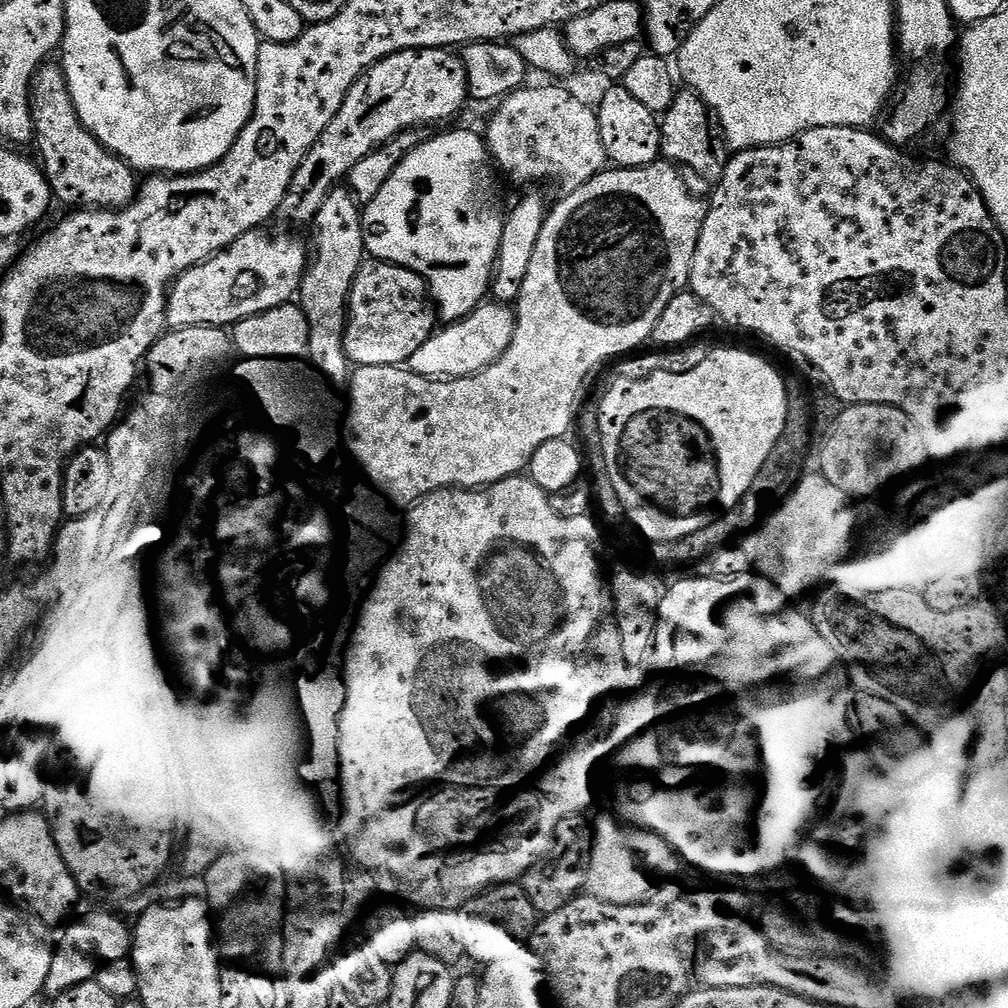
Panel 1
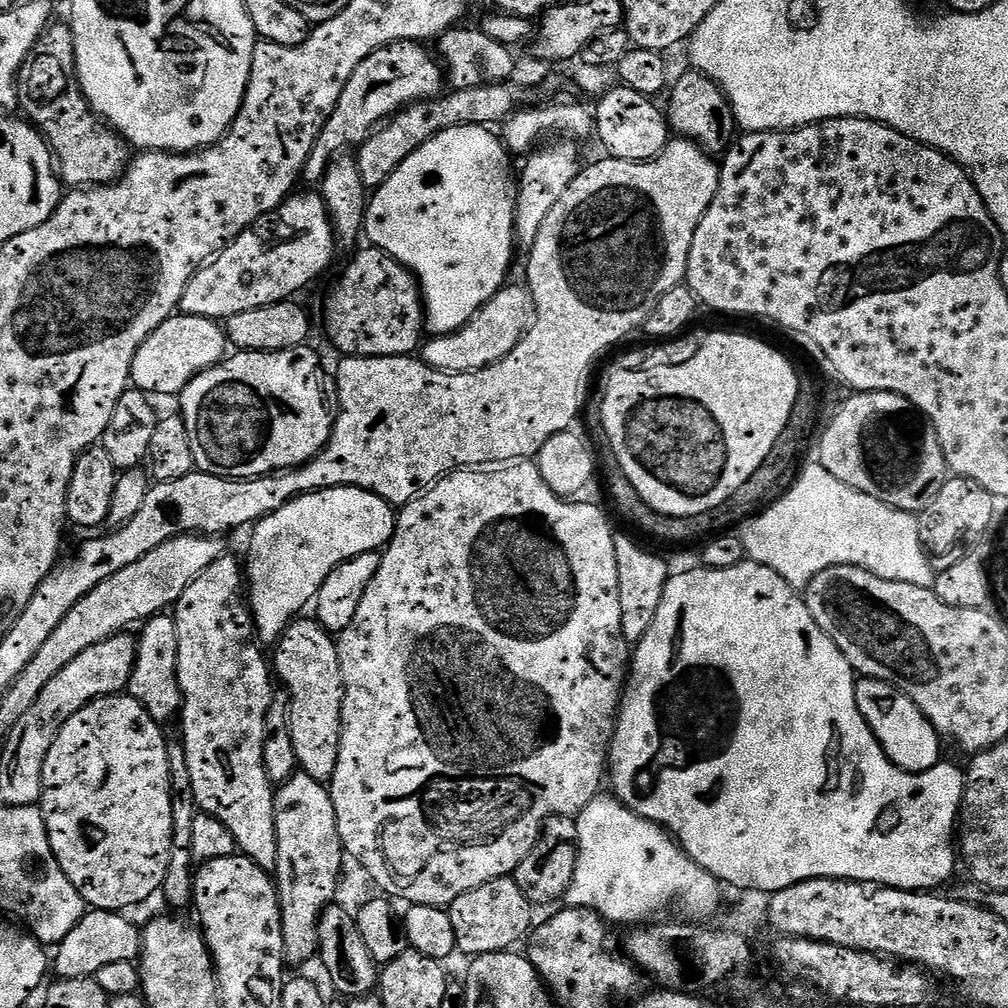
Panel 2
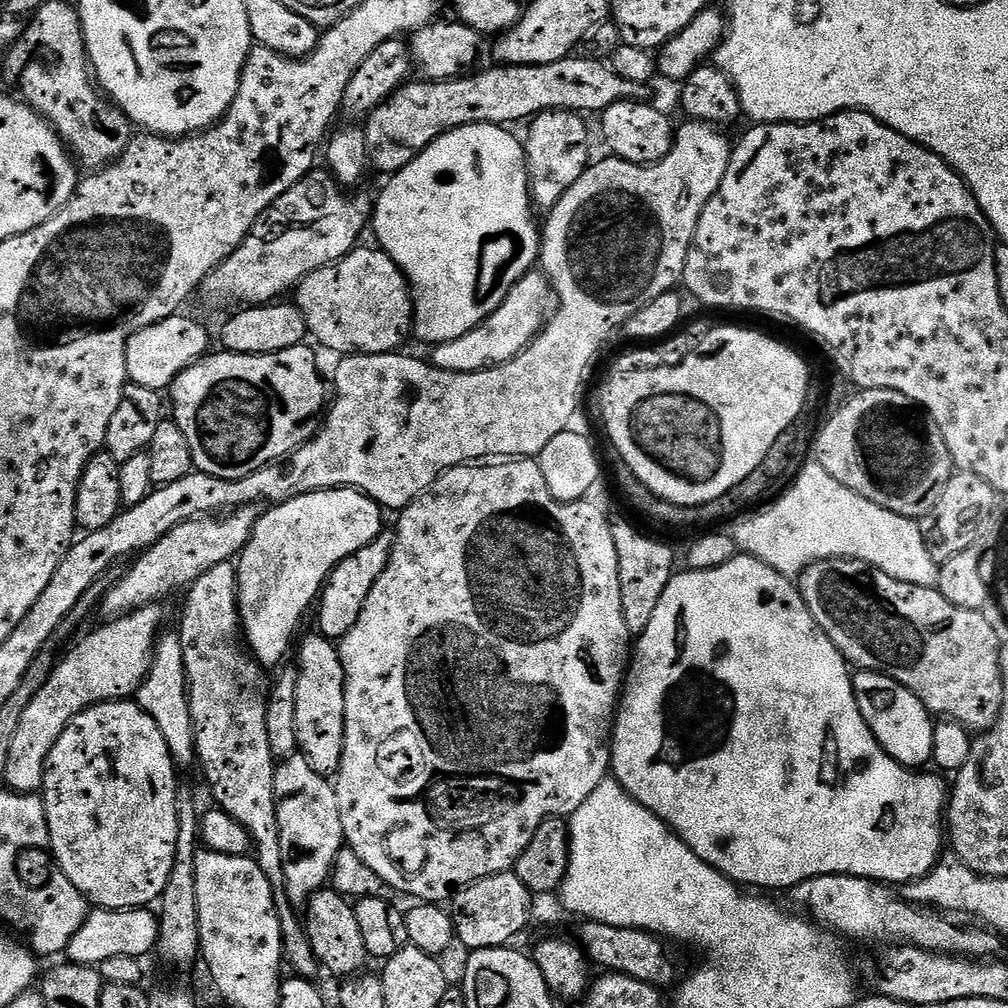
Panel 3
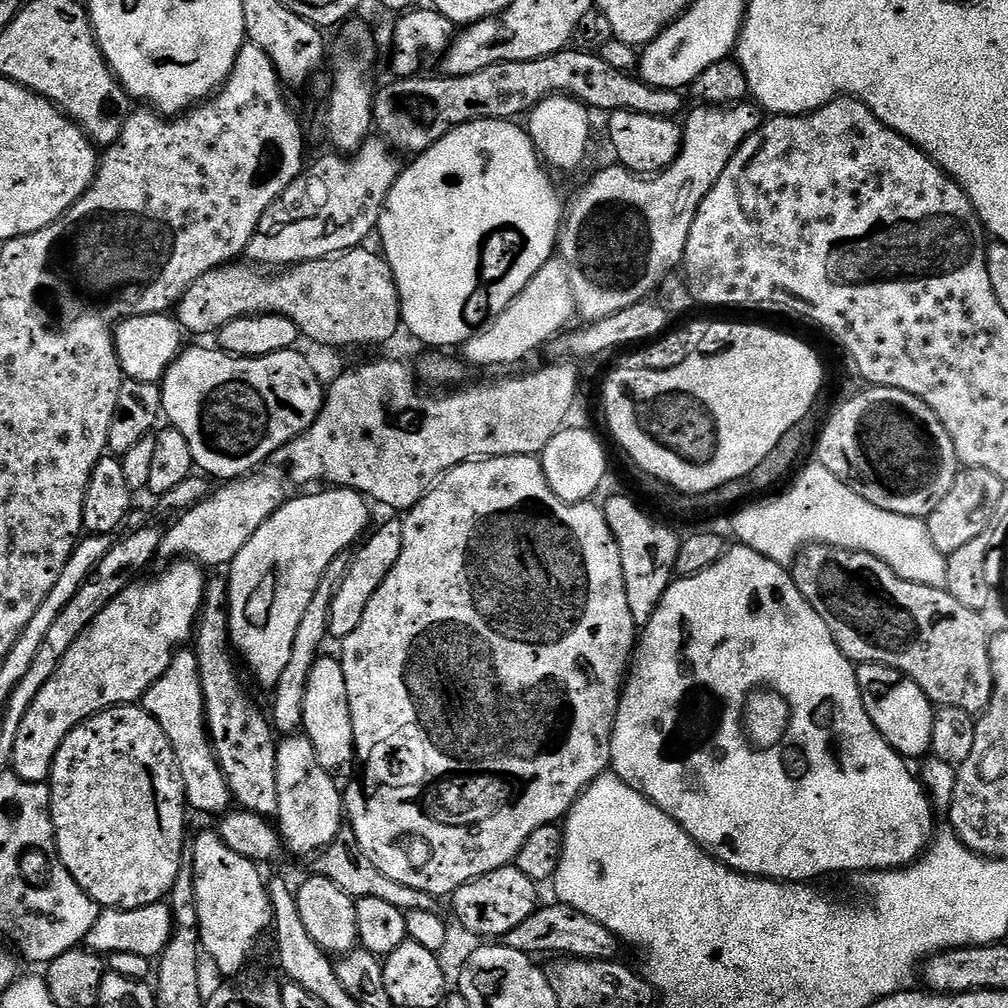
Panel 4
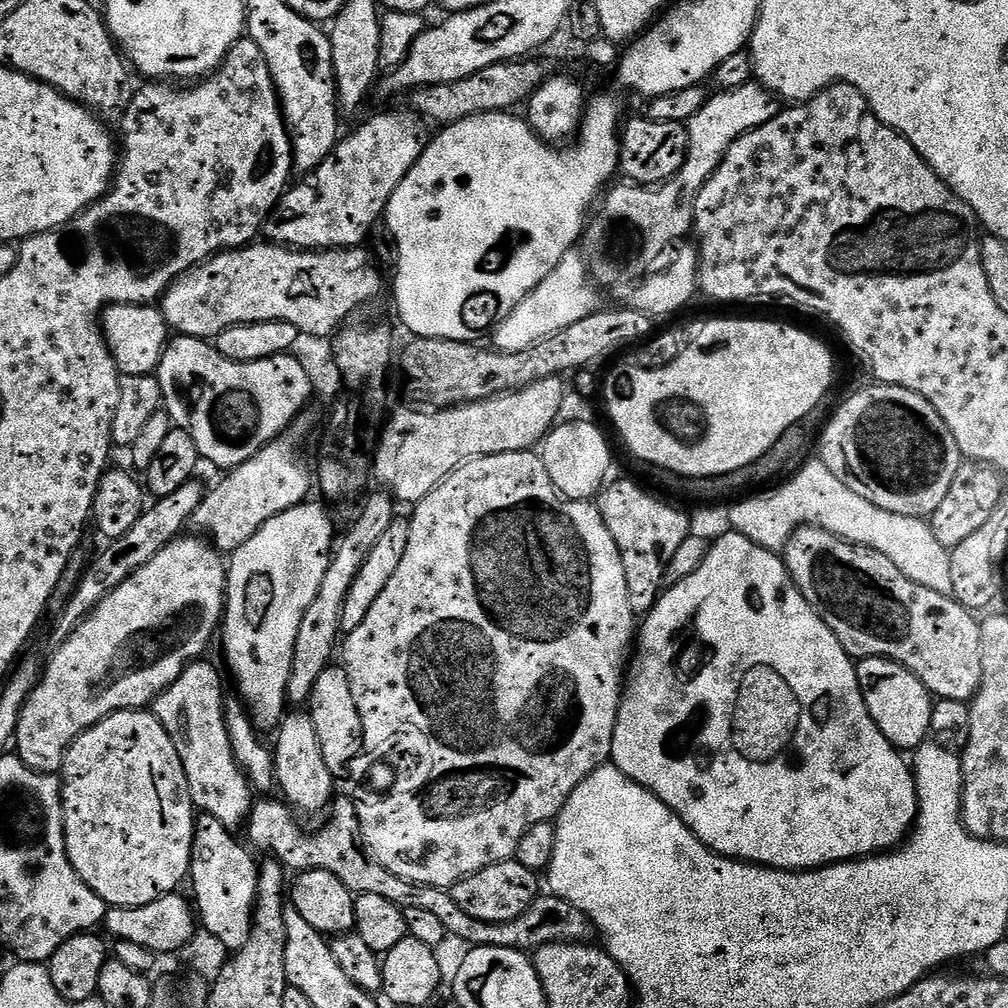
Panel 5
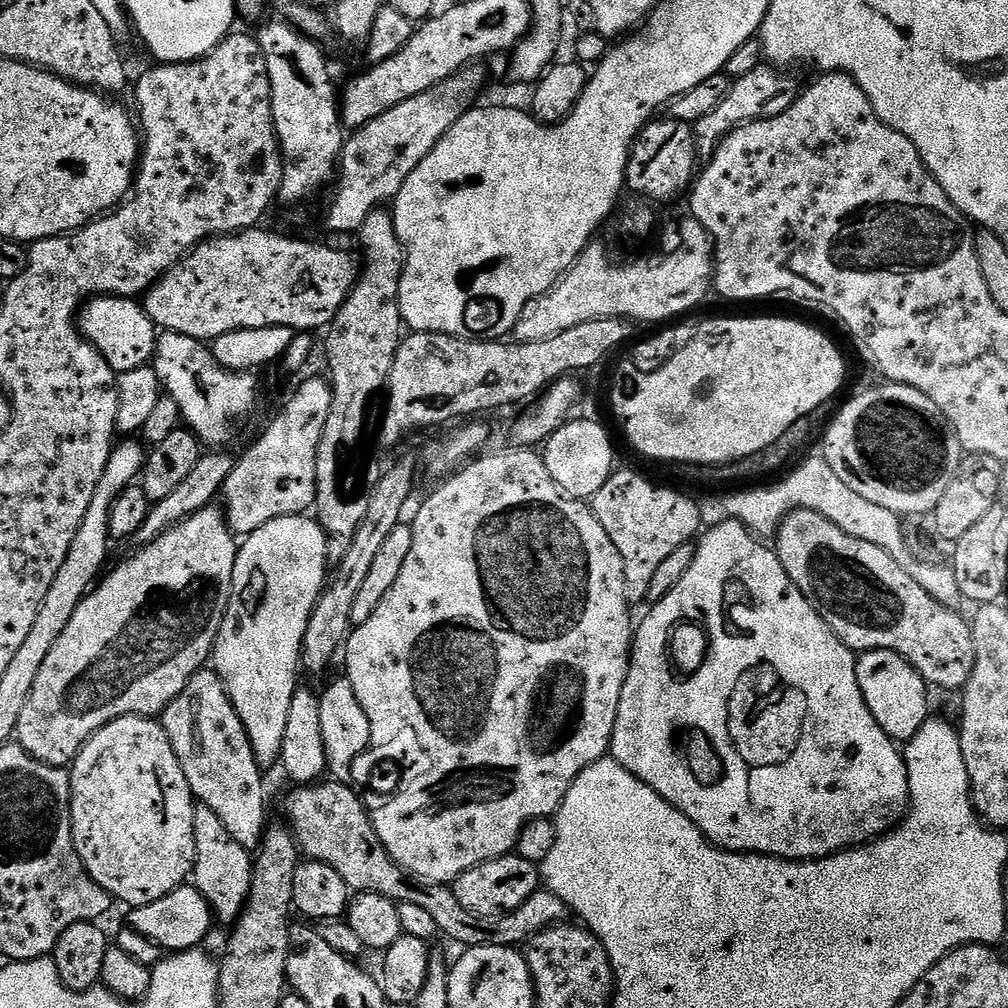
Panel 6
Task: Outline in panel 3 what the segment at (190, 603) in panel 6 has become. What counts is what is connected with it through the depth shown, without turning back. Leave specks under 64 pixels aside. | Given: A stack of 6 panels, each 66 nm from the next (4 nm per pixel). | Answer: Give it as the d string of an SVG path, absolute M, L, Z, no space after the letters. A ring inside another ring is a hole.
M159 603L147 604L124 616L109 619L104 622L108 624L94 629L89 636L81 635L59 657L46 686L34 694L34 702L26 706L26 714L22 714L22 722L18 722L10 758L6 761L6 785L11 791L36 794L43 789L44 764L50 750L54 750L54 742L62 738L66 726L78 714L95 704L135 697L150 670L156 641L165 627L164 612L160 608L163 607Z

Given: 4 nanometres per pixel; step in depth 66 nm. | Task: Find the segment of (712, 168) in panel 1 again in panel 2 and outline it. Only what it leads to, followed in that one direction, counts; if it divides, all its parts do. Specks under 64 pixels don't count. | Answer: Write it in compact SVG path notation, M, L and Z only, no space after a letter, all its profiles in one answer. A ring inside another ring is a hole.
M688 70L685 76L680 76L677 80L675 77L667 96L668 127L677 137L694 141L709 154L728 151L738 132L736 115L732 112L728 95L711 78L701 72Z

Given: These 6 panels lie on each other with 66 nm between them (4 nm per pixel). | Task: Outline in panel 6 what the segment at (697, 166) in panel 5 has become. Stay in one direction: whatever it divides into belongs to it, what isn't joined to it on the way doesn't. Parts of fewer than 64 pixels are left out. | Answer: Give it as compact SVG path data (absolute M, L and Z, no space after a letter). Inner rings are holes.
M761 62L757 68L750 70L750 74L732 80L726 98L722 98L722 102L718 102L718 106L714 106L714 110L710 110L706 118L702 118L694 125L697 157L707 162L715 154L716 147L724 141L725 136L733 128L782 114L794 103L797 95L798 87L796 88L795 82L788 77L788 74L767 62Z

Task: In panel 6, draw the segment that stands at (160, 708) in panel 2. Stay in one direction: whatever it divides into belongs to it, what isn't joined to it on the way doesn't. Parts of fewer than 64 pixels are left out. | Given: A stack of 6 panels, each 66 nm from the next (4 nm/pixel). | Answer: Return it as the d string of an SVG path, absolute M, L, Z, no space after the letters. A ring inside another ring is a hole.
M208 666L196 672L194 678L186 682L186 688L170 702L170 706L162 713L162 723L170 738L170 746L174 746L174 754L182 766L182 774L186 774L186 782L190 786L193 797L210 810L214 810L214 814L218 814L222 826L230 830L230 838L234 838L234 842L238 842L249 850L259 849L260 841L266 831L265 773L256 761L252 744L248 741L248 732L234 710L232 699L226 694L220 675Z

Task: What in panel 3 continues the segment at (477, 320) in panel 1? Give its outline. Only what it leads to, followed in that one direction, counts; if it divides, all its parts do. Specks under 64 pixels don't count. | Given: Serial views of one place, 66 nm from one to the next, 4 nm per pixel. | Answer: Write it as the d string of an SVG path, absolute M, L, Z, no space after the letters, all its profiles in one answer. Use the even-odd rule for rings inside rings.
M533 270L506 294L502 306L490 314L470 334L462 334L462 338L454 338L445 344L435 345L431 349L430 360L443 372L481 372L487 368L496 368L513 360L519 352L524 351L535 340L553 311L554 293L552 283L543 271Z

